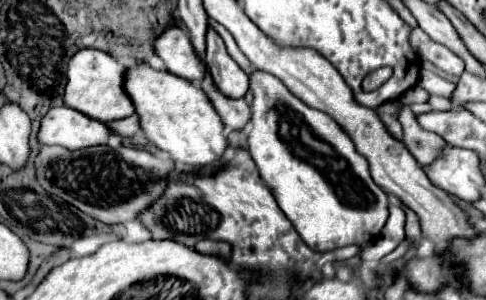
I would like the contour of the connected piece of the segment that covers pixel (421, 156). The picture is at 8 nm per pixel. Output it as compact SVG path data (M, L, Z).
M401 107L399 111L399 121L403 125L403 143L407 145L407 149L411 151L411 155L423 165L431 165L439 155L441 151L445 149L445 139L439 137L437 133L431 133L431 131L425 131L417 125L415 121L415 115L409 107Z

